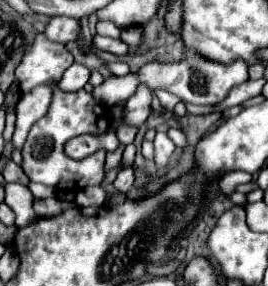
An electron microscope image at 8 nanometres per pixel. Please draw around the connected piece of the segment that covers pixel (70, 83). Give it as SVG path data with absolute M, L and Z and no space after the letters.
M71 64L63 78L59 80L59 88L65 90L65 92L75 92L75 90L81 90L89 80L89 68L81 66L81 64Z

